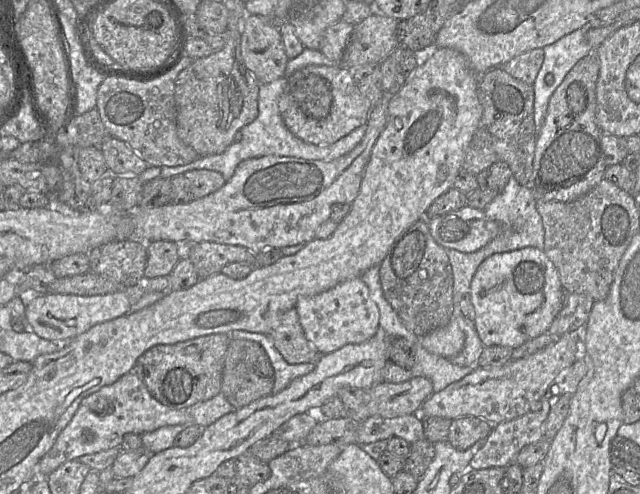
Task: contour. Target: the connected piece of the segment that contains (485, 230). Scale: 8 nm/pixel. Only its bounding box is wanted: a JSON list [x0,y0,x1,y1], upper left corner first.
[428,206,499,253]

